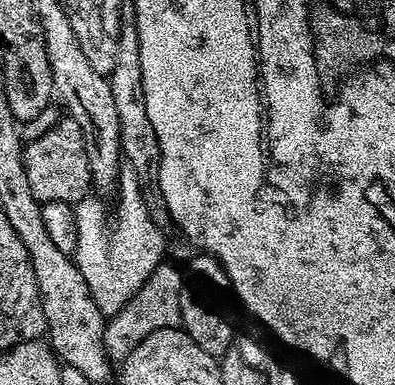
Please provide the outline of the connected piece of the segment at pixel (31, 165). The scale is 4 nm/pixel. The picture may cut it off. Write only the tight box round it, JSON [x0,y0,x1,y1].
[22,118,91,205]

